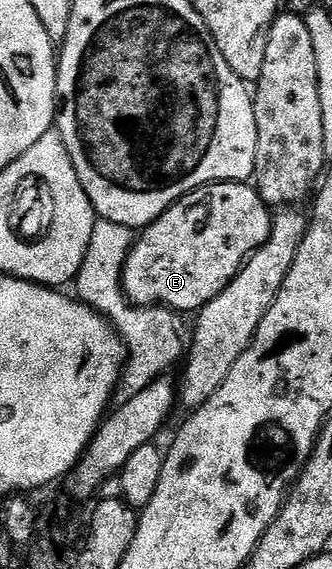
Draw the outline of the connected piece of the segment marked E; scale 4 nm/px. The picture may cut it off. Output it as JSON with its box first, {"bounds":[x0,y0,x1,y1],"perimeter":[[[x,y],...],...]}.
{"bounds":[122,181,271,313],"perimeter":[[[227,181],[198,187],[173,203],[157,221],[141,228],[122,270],[122,292],[135,307],[168,307],[175,313],[197,313],[233,281],[247,259],[268,241],[271,226],[271,208],[259,197],[257,186]]]}

